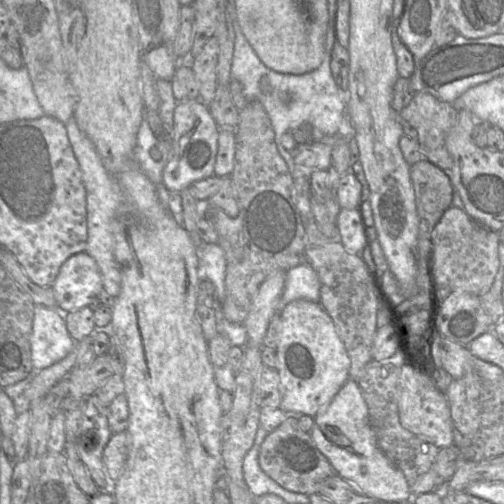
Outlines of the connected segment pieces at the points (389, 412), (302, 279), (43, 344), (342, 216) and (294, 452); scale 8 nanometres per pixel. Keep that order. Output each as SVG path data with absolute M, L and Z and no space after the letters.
M395 358L372 360L365 366L356 383L368 406L369 421L376 435L378 447L412 484L432 467L440 449L432 442L407 430L400 421L398 384L402 364L395 361Z
M307 262L287 270L285 287L280 306L304 299L319 303L320 281L317 272Z
M36 305L30 344L32 364L35 371L48 368L69 355L75 348L76 341L71 337L67 329L65 313L58 308Z
M359 208L342 209L337 218L341 243L353 254L359 254L368 244L365 225Z
M288 416L274 431L267 434L259 450L261 469L282 488L302 494L317 494L321 483L337 475L329 460L317 448L309 432L303 431L298 418Z

